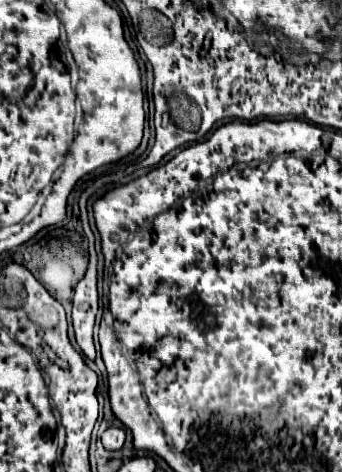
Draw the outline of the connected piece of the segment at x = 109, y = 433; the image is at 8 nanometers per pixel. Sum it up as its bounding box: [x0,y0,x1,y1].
[102,427,124,451]

